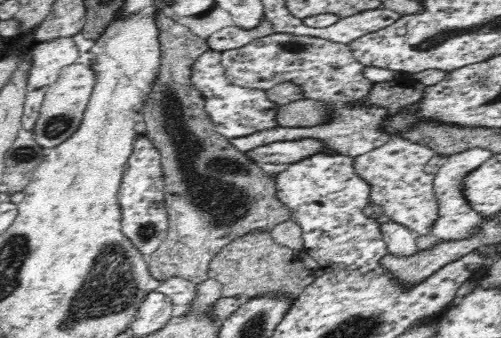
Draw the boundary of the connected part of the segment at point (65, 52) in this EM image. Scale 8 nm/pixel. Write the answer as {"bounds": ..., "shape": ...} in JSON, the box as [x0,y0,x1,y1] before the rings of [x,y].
{"bounds":[27,37,78,91],"shape":[[[73,37],[36,43],[32,49],[32,60],[27,73],[27,91],[40,87],[48,88],[48,85],[58,79],[64,67],[76,64],[76,59],[78,48]]]}

